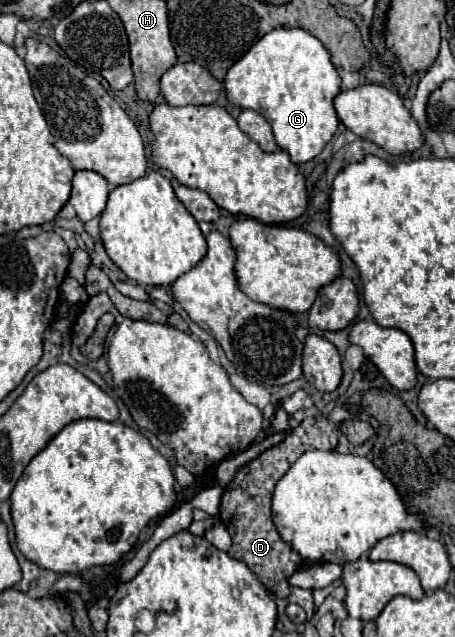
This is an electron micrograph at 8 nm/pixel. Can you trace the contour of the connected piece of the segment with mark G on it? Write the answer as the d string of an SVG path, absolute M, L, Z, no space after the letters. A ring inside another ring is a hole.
M274 29L266 33L242 59L228 69L224 77L224 91L232 105L240 109L254 109L266 117L266 121L272 125L278 147L284 149L296 165L314 159L332 139L340 123L332 105L332 99L340 93L340 77L326 47L304 29Z

